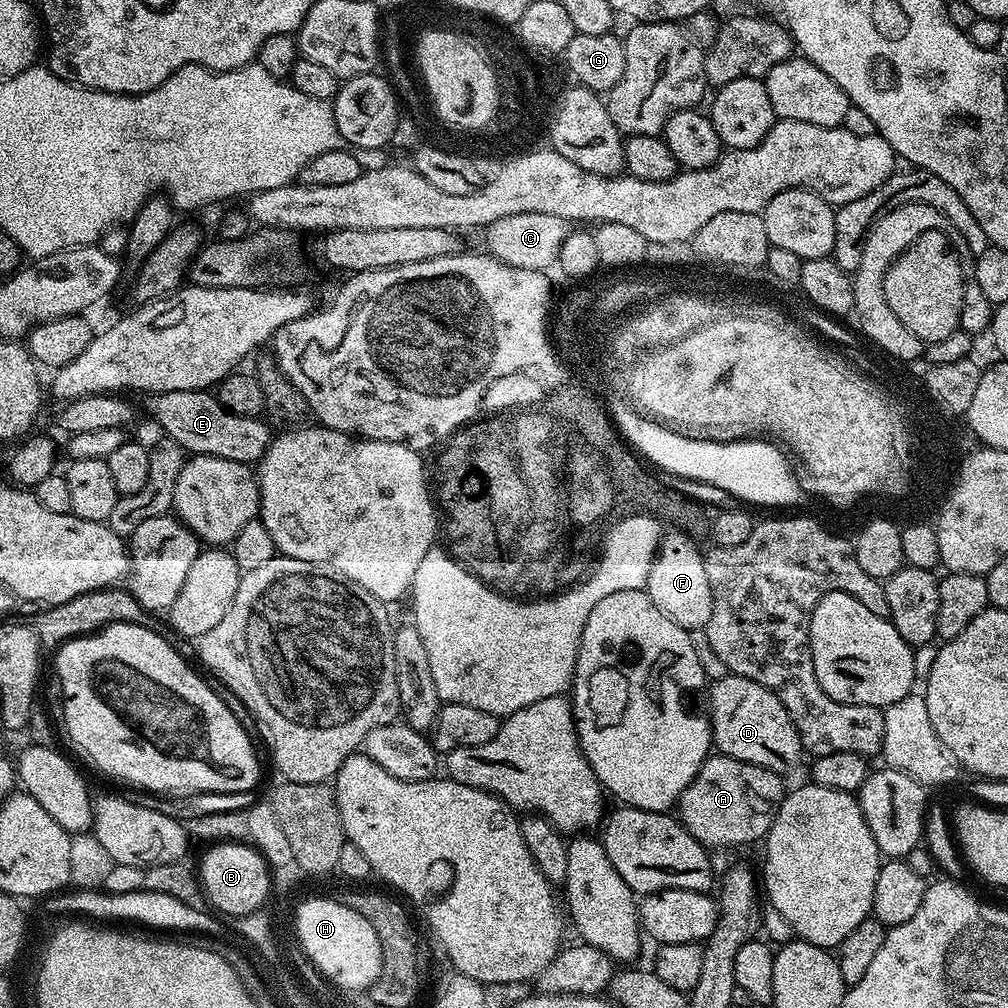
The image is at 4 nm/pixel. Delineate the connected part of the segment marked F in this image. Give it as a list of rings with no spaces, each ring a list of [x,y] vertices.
[[[683,534],[677,536],[665,535],[661,539],[659,549],[656,553],[656,561],[650,566],[650,578],[646,589],[648,596],[678,626],[686,629],[705,628],[710,622],[710,610],[712,609],[712,595],[710,594],[710,582],[706,578],[706,566],[704,565],[705,553],[699,552],[697,545],[691,539]]]

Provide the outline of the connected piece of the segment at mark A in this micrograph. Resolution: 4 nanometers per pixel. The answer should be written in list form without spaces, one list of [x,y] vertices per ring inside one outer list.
[[[719,754],[709,755],[698,774],[686,786],[678,801],[678,819],[684,829],[709,850],[715,848],[740,848],[743,844],[763,841],[767,837],[770,826],[776,817],[776,811],[782,806],[786,795],[786,787],[781,773],[771,772],[762,766],[754,766],[750,762],[735,760]]]

